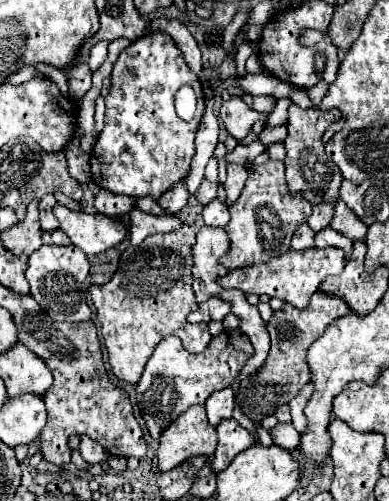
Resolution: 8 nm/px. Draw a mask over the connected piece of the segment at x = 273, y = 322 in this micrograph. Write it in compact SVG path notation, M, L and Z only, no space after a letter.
M315 292L305 310L299 310L291 304L283 304L281 310L273 312L271 320L267 322L267 332L271 336L269 356L257 374L251 374L241 380L239 390L235 392L235 402L249 420L261 422L265 416L273 414L279 406L287 404L295 394L299 394L299 390L311 380L311 372L305 362L309 346L323 336L323 332L333 320L347 312L349 306L341 298L333 298L323 292Z

